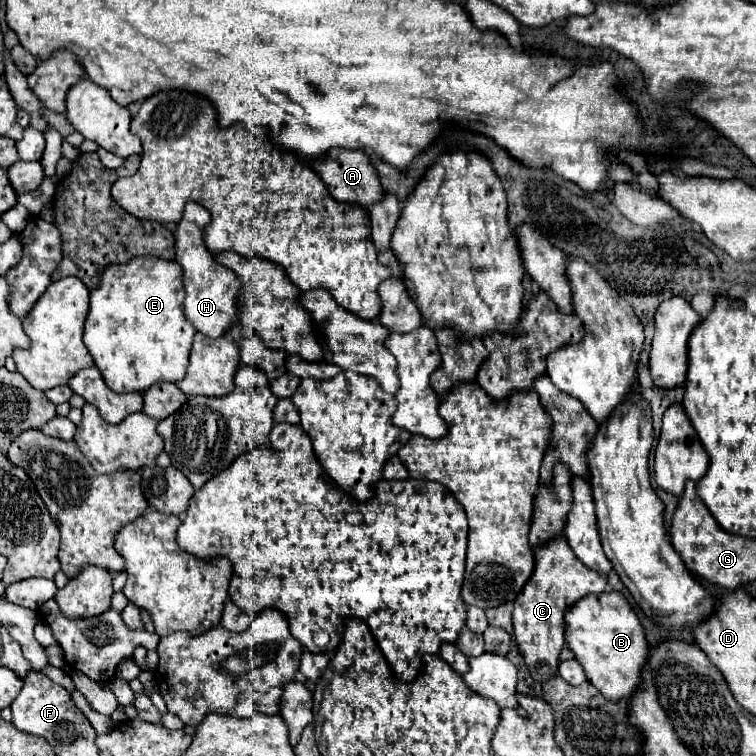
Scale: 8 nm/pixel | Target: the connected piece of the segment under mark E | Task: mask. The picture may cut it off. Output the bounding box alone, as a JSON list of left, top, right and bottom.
[83,256,195,392]

